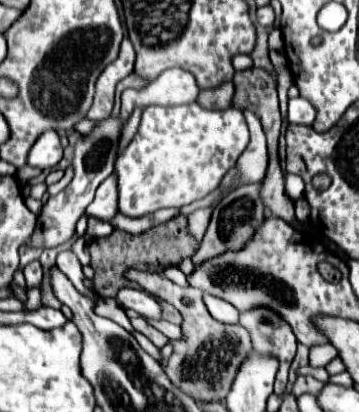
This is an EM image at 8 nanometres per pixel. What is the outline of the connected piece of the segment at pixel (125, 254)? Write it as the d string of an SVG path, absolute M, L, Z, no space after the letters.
M179 214L163 224L152 227L144 234L128 234L124 230L114 230L108 237L90 240L88 252L90 252L90 266L94 268L92 288L94 288L96 296L98 298L116 298L120 289L130 287L130 284L135 287L135 282L124 277L126 268L130 268L130 266L162 272L162 268L174 266L182 258L192 258L198 244L188 234L187 225L187 216Z

